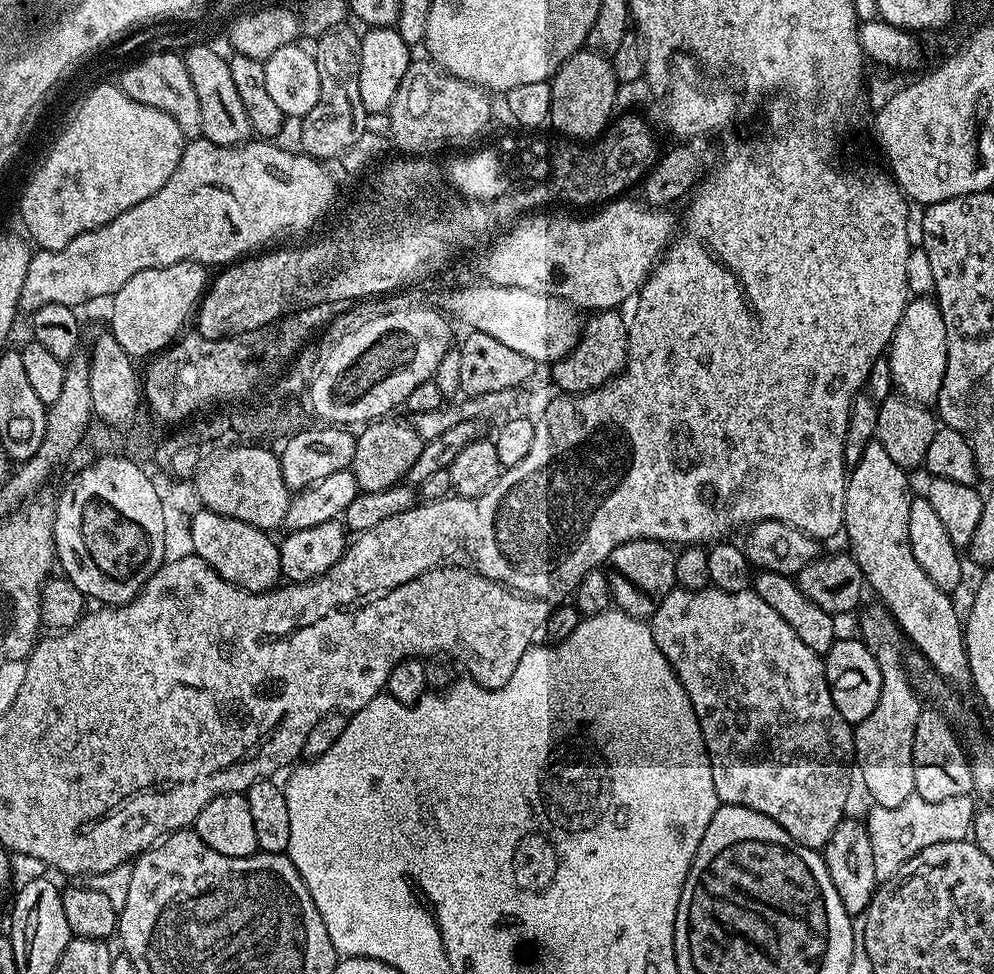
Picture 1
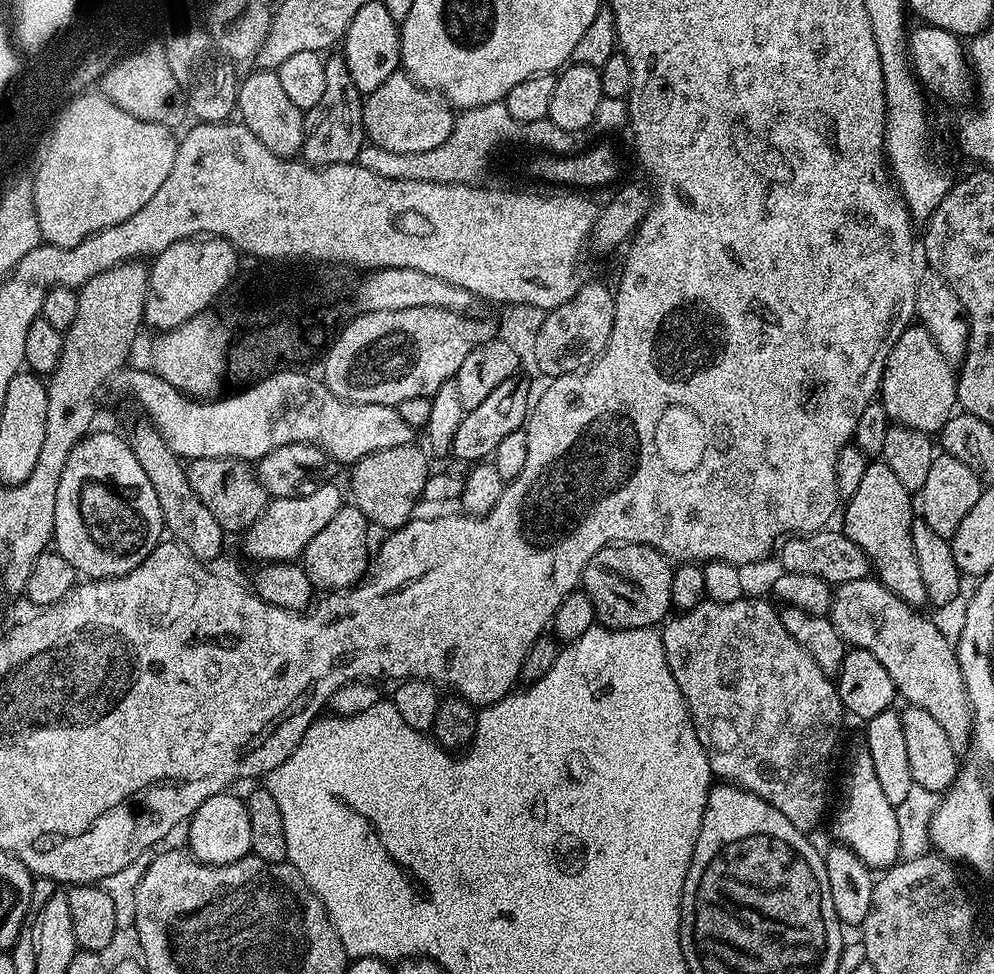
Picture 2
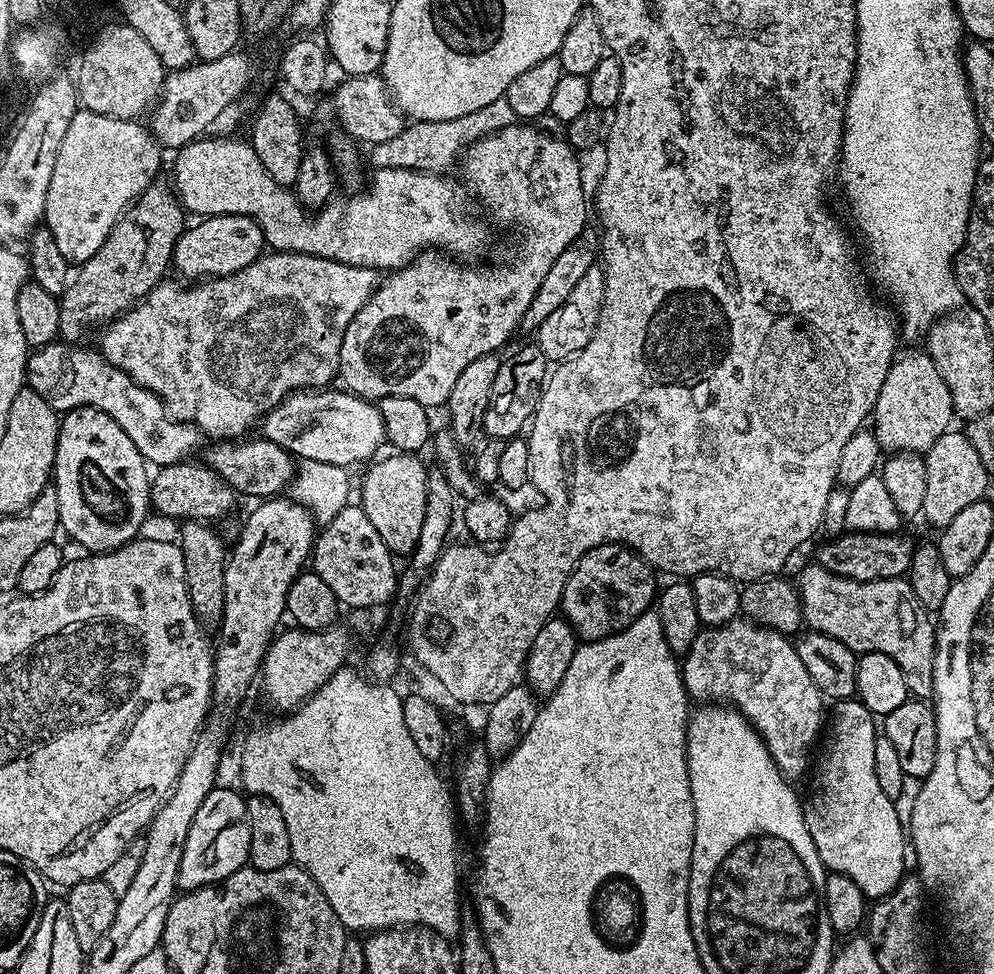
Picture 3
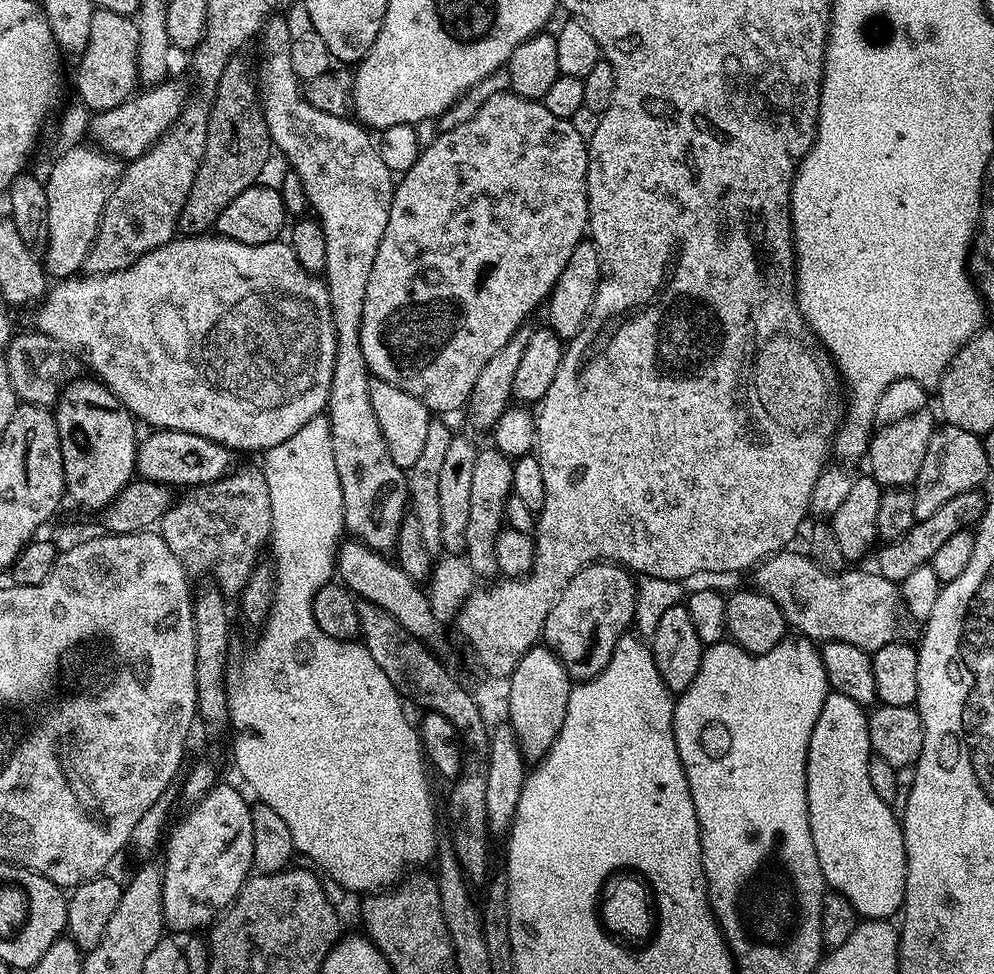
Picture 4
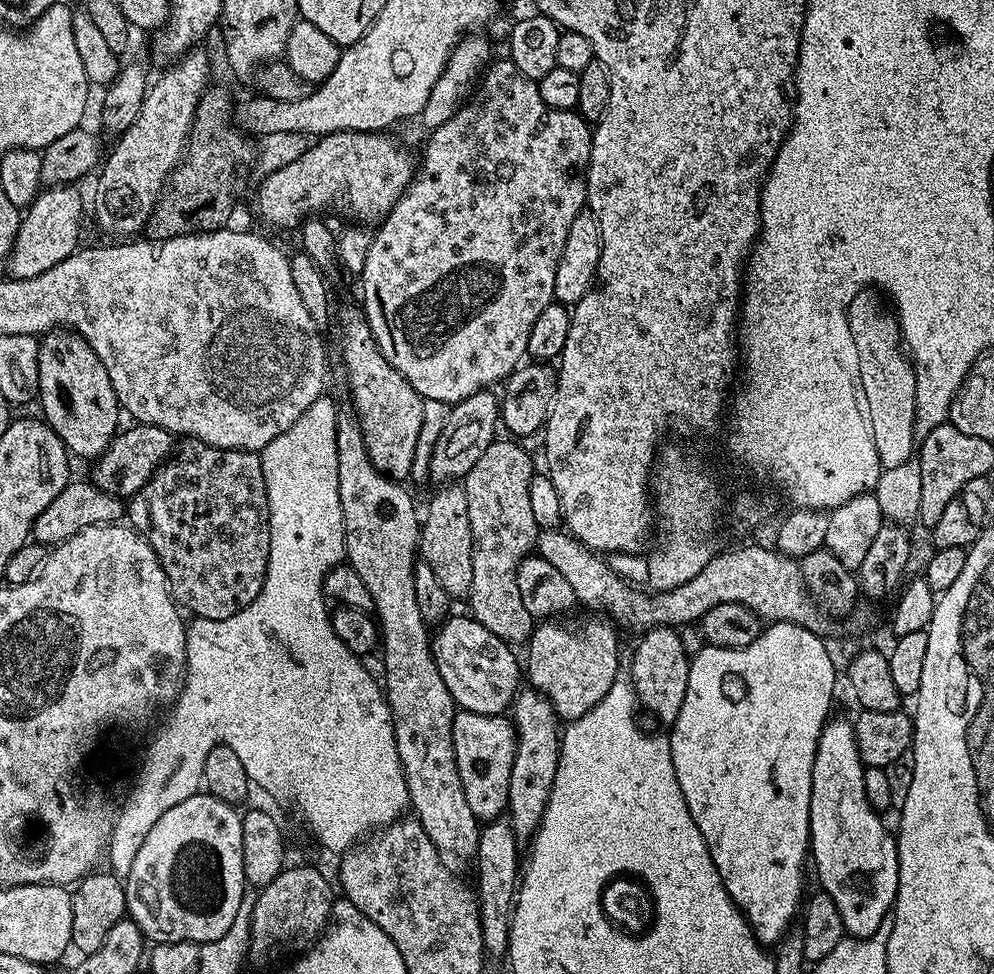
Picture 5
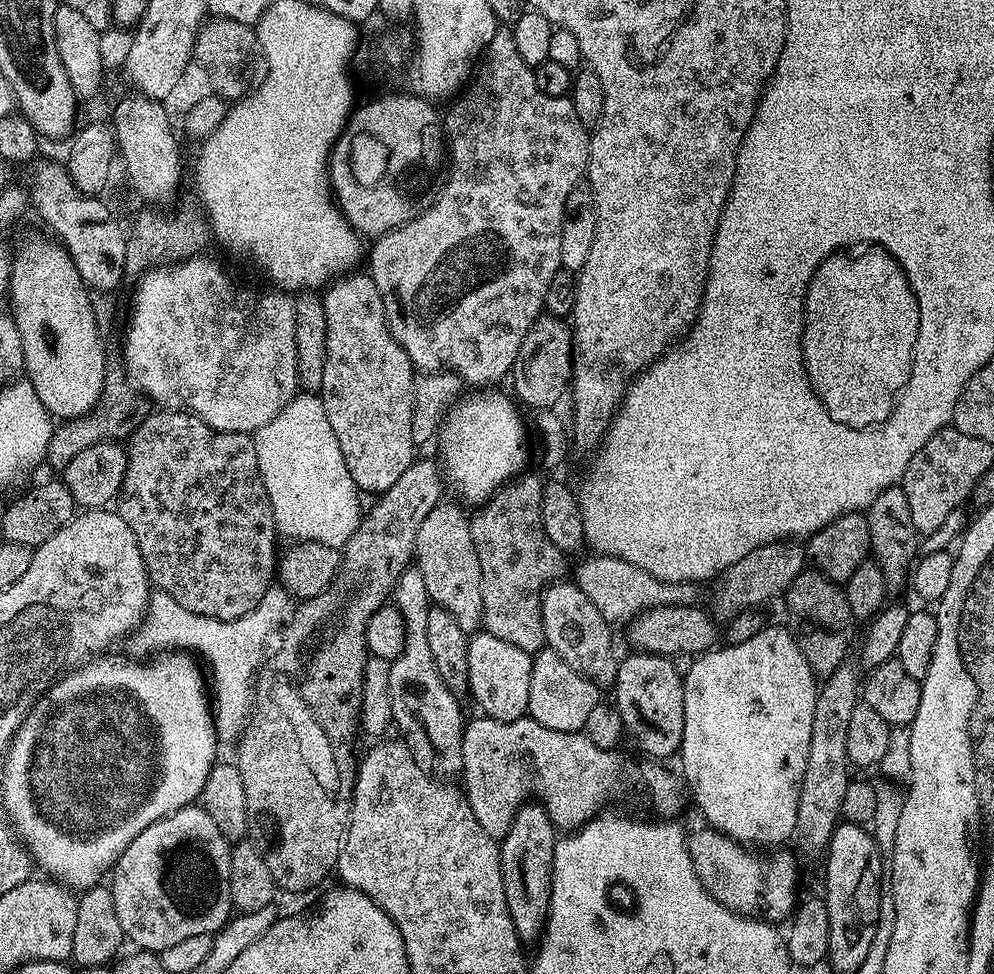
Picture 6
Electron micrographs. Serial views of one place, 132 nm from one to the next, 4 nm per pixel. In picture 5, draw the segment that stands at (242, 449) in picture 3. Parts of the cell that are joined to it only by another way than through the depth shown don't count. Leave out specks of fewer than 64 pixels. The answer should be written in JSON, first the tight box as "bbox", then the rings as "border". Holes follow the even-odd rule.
{"bbox":[90,422,174,498],"border":[[[136,422],[131,426],[133,428],[125,427],[117,431],[116,436],[109,442],[108,449],[96,457],[91,465],[93,468],[90,479],[98,486],[98,490],[106,490],[106,494],[114,494],[121,498],[130,498],[135,492],[142,490],[142,486],[146,486],[148,479],[174,451],[173,433],[153,424]]]}

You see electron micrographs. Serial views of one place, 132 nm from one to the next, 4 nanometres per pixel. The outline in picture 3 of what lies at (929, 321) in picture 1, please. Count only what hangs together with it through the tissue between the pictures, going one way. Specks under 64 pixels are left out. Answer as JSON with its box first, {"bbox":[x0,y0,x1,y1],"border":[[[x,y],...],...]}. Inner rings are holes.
{"bbox":[874,351,953,454],"border":[[[927,351],[908,352],[902,356],[893,359],[886,382],[882,382],[874,409],[874,431],[885,453],[926,454],[930,446],[934,446],[934,442],[938,442],[938,438],[942,438],[942,434],[953,427],[950,390],[946,390],[946,382],[942,382],[942,374],[938,374]]]}

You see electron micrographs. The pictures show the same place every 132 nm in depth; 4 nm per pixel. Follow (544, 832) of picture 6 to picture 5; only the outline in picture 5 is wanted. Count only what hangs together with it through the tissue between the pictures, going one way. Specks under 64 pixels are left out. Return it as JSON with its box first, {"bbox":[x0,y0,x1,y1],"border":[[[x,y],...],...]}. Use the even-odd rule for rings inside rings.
{"bbox":[506,686,562,842],"border":[[[531,686],[521,687],[517,692],[515,700],[512,701],[510,719],[516,725],[516,753],[514,766],[510,770],[506,812],[516,839],[528,842],[540,829],[544,811],[550,802],[560,761],[562,721],[557,716],[554,706],[550,706],[548,699]]]}

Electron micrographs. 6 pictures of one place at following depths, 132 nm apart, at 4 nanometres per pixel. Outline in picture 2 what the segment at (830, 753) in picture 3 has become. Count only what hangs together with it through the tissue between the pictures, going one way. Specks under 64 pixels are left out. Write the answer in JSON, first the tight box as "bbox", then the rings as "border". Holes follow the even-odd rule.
{"bbox":[832,750,900,870],"border":[[[860,750],[848,764],[848,773],[840,788],[840,809],[832,820],[832,832],[839,843],[854,850],[854,854],[873,870],[887,870],[900,860],[896,809],[886,802],[878,774],[874,774],[874,758],[870,758],[867,750]]]}

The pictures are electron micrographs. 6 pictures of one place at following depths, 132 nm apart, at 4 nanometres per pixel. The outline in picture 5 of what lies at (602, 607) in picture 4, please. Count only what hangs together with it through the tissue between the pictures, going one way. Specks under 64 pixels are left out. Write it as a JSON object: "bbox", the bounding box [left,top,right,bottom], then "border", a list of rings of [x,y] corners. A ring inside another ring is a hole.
{"bbox":[526,618,621,722],"border":[[[548,618],[533,627],[532,634],[526,641],[526,680],[531,687],[548,699],[550,706],[554,706],[561,721],[571,722],[594,710],[594,706],[598,706],[598,702],[606,698],[610,686],[614,686],[614,682],[621,675],[620,640],[616,637],[615,627],[612,629],[604,624],[588,624],[585,628],[576,628],[571,632],[566,625],[559,624],[556,620],[559,619]]]}

